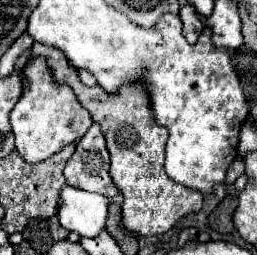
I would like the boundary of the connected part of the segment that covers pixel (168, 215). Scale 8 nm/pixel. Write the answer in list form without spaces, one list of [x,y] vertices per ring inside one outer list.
[[[33,43],[31,59],[45,57],[47,67],[57,85],[69,85],[79,103],[91,113],[93,121],[101,125],[101,131],[107,139],[107,149],[111,153],[111,179],[123,193],[123,225],[139,235],[161,235],[169,231],[181,217],[187,213],[199,211],[203,205],[203,195],[195,189],[187,189],[171,181],[165,173],[165,143],[167,129],[161,127],[151,113],[151,97],[143,79],[127,81],[115,93],[105,93],[103,87],[85,87],[79,81],[77,71],[67,63],[65,55],[43,43]]]

